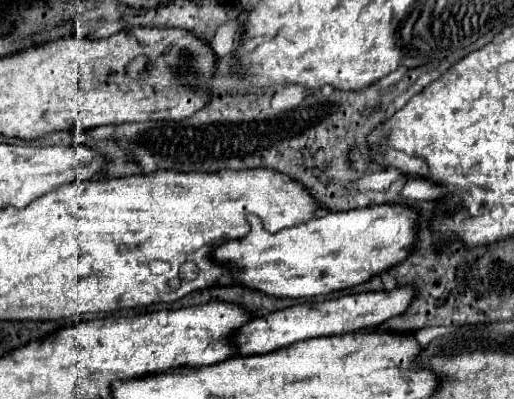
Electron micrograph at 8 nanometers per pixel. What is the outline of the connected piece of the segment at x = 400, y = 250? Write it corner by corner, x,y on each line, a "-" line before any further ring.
376,204
346,212
328,212
320,218
314,218
306,224
284,228
276,234
266,232
260,219
248,215
252,226
250,234
244,240
230,240
214,252
214,260
226,264
232,270
232,276
238,284
256,288
268,296
286,296
286,298
308,298
338,292
368,282
372,276
386,272
394,264
400,264
414,250
414,236
418,234
420,214
414,206
408,204

